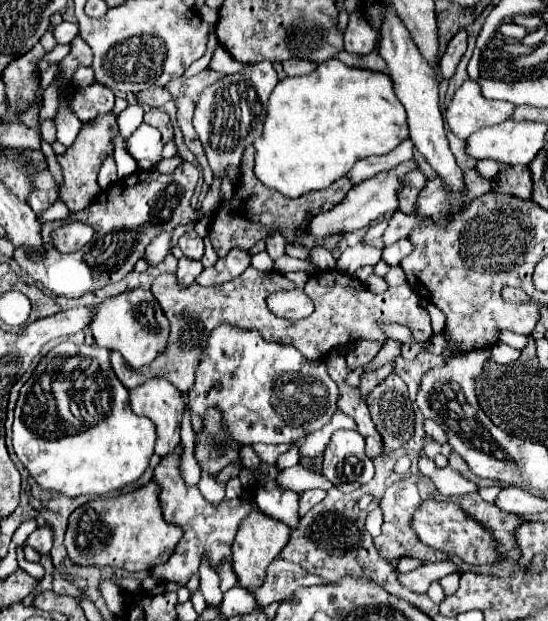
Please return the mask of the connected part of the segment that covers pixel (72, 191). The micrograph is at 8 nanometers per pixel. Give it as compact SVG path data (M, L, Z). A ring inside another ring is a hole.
M111 112L101 114L91 124L83 124L75 144L71 148L67 148L65 156L57 158L59 166L61 166L61 172L63 172L63 180L57 186L59 188L59 200L65 202L65 206L71 212L85 210L95 200L95 196L101 192L101 188L97 184L97 172L99 172L101 162L105 160L105 156L113 152L115 134L117 134L117 122L115 122L113 114Z

